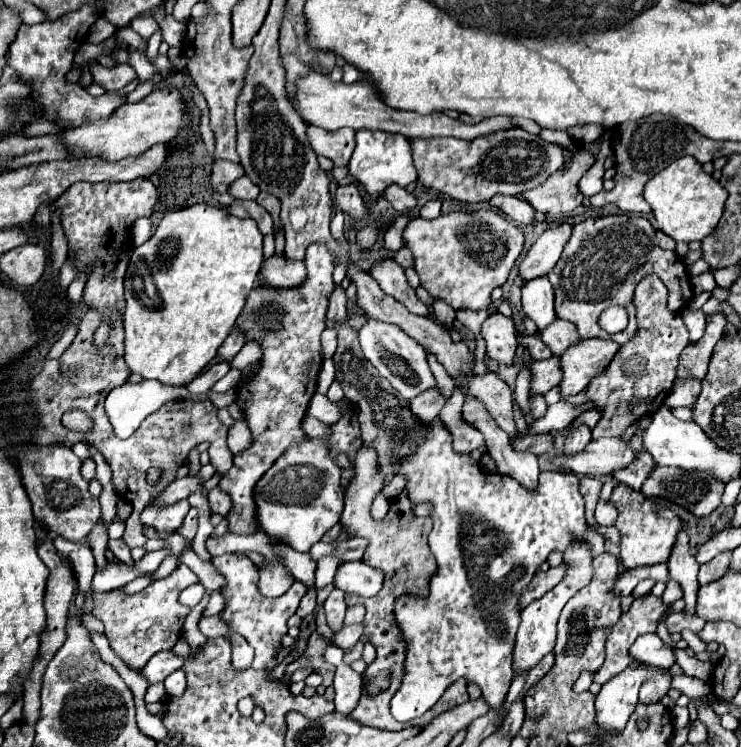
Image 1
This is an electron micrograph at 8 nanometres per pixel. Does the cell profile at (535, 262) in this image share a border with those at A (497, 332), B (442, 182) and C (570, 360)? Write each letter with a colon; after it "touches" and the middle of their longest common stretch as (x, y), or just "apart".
A: apart
B: apart
C: apart

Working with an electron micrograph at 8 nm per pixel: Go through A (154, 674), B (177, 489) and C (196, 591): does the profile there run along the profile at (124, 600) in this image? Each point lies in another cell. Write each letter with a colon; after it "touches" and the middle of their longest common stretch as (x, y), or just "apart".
A: touches (154, 655)
B: apart
C: touches (182, 591)

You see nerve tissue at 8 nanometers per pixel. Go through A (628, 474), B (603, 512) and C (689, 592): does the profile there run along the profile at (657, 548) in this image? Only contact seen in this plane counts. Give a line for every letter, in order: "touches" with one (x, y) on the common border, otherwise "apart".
A: touches (630, 486)
B: touches (616, 509)
C: touches (674, 545)

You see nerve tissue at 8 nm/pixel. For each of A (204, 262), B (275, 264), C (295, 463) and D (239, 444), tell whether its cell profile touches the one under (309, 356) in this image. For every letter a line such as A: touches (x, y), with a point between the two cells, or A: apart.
A: touches (242, 306)
B: touches (294, 286)
C: touches (260, 479)
D: touches (250, 437)

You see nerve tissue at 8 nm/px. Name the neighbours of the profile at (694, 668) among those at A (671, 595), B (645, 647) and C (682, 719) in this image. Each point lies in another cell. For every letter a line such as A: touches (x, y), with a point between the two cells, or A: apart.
A: apart
B: touches (675, 655)
C: apart

